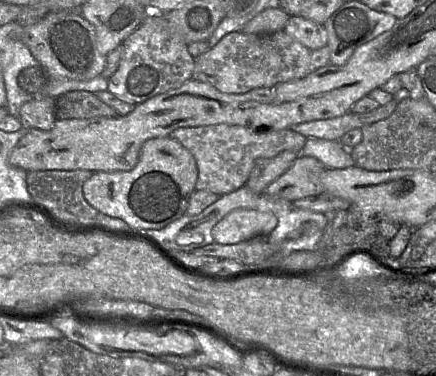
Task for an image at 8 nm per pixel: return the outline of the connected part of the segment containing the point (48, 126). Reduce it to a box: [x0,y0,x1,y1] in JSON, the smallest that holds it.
[20,96,57,130]

